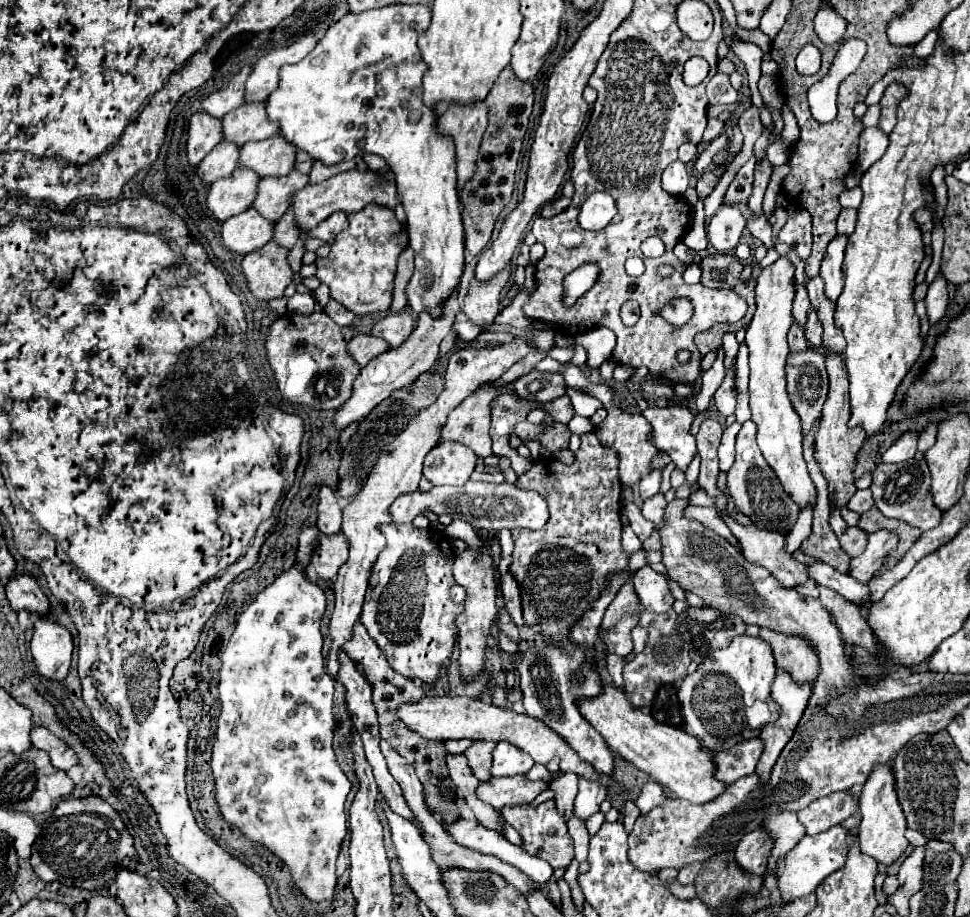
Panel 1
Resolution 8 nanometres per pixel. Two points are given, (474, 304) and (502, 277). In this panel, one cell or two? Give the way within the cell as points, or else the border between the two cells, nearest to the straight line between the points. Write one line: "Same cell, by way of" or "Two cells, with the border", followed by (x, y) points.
Same cell, by way of (490, 295)

